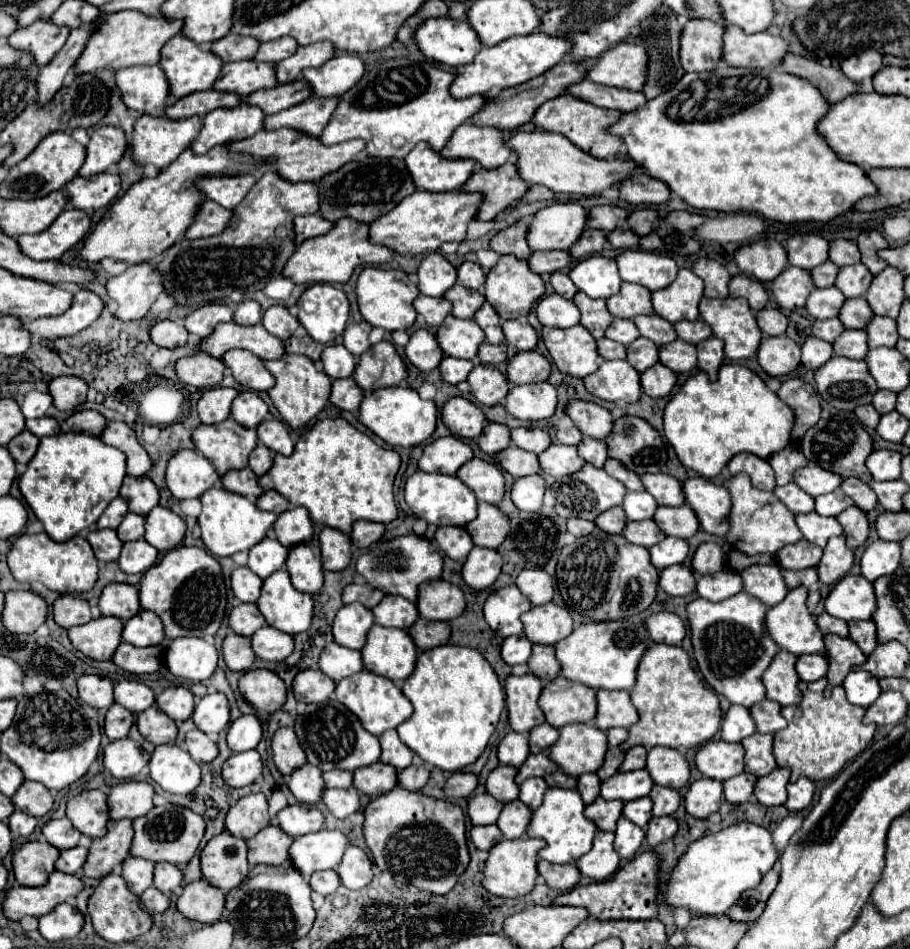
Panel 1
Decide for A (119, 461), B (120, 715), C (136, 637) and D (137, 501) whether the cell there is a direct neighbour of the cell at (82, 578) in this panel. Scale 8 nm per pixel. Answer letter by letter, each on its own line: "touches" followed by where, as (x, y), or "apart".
A: touches (60, 541)
B: apart
C: apart
D: apart

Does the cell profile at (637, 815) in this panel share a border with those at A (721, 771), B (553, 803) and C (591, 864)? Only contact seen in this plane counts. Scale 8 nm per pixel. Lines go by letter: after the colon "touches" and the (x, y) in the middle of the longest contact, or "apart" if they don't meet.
A: apart
B: apart
C: apart

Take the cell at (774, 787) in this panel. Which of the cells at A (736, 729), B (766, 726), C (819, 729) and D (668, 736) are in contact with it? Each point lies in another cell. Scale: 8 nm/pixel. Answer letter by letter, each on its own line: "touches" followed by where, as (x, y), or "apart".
A: apart
B: apart
C: touches (788, 768)
D: apart

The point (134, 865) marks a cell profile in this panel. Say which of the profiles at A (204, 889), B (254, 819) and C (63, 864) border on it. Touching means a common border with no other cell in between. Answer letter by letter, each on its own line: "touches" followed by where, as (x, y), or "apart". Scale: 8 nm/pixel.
A: apart
B: apart
C: apart

